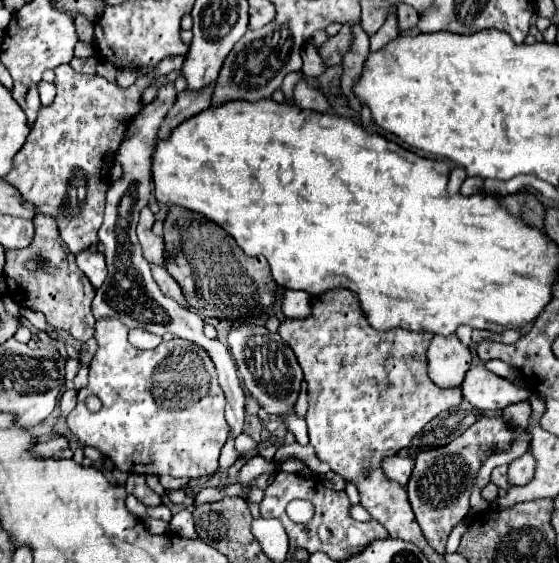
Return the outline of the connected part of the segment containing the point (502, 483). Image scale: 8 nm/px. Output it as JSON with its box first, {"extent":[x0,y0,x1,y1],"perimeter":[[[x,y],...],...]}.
{"extent":[490,466,512,490],"perimeter":[[[498,466],[498,468],[494,468],[494,470],[492,470],[492,478],[490,478],[496,486],[500,486],[500,488],[504,488],[504,490],[512,488],[512,484],[508,482],[506,472],[508,472],[508,466]]]}

